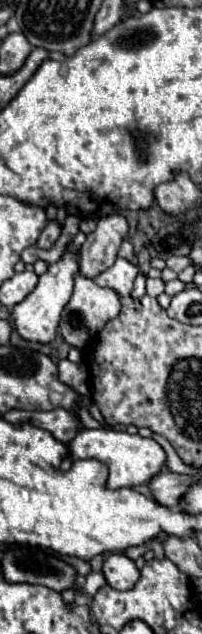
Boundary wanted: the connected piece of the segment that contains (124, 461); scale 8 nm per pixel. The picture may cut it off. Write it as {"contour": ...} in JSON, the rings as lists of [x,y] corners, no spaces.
{"contour":[[[82,428],[74,440],[68,442],[68,456],[60,464],[60,470],[68,470],[68,462],[76,458],[96,458],[108,466],[106,488],[132,488],[138,484],[146,484],[152,476],[160,472],[160,466],[166,462],[166,452],[152,438],[142,438],[140,434],[114,432],[114,430],[88,430]]]}

